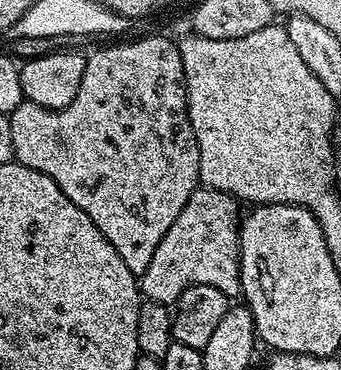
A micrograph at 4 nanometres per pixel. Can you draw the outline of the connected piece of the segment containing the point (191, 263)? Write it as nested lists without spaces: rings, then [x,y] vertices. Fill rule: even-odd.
[[[204,185],[198,186],[191,193],[187,205],[183,205],[183,213],[175,217],[171,229],[167,229],[163,241],[159,241],[159,249],[151,256],[151,265],[139,277],[139,290],[146,300],[166,305],[176,304],[177,298],[195,285],[211,285],[219,289],[231,301],[241,295],[241,220],[242,212],[237,212],[238,200],[232,195],[216,191]]]

